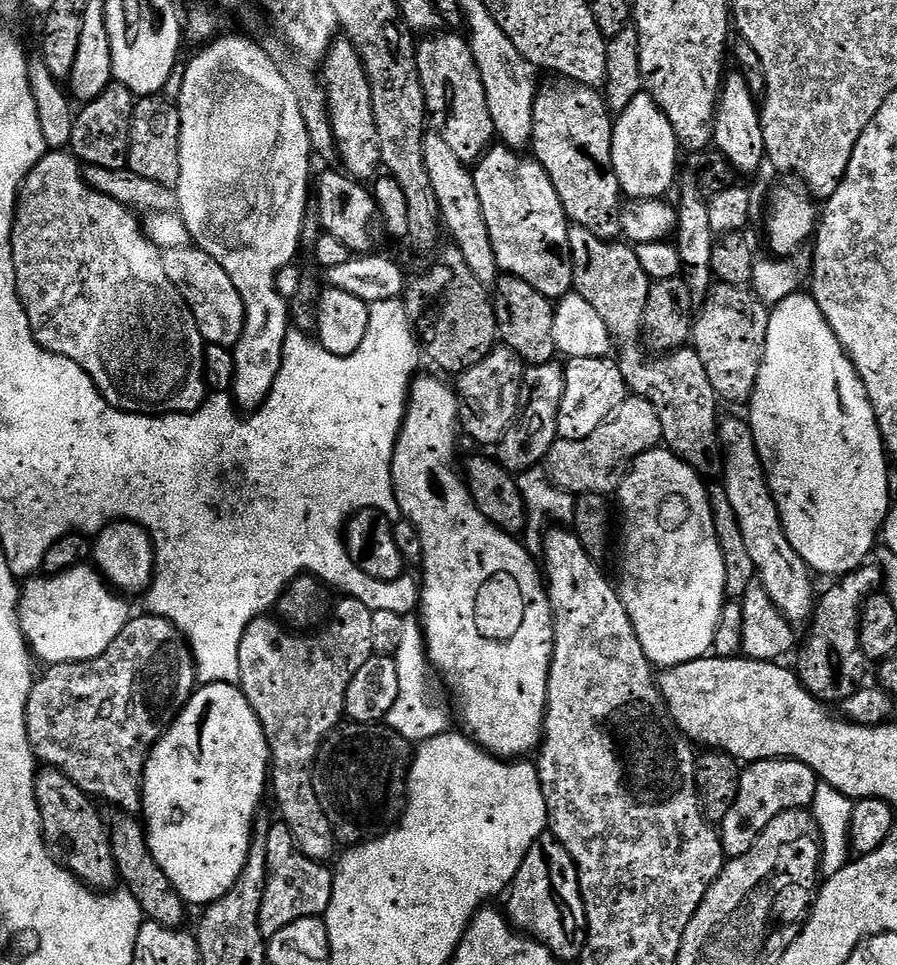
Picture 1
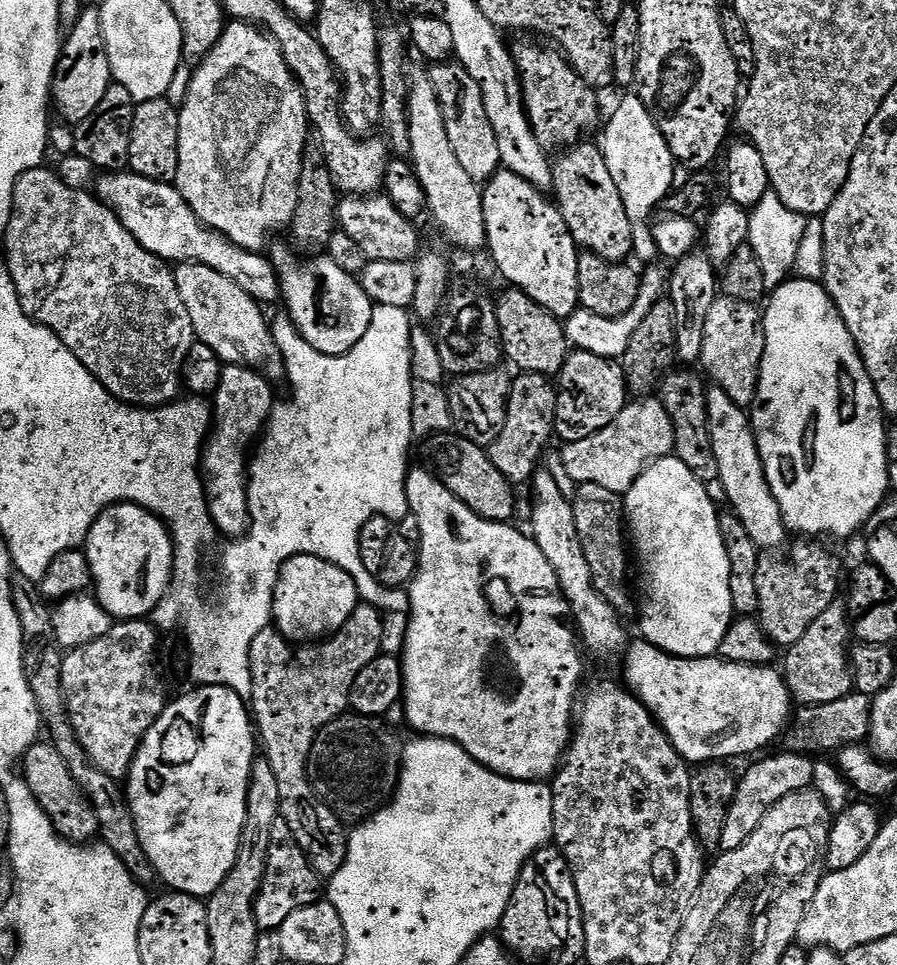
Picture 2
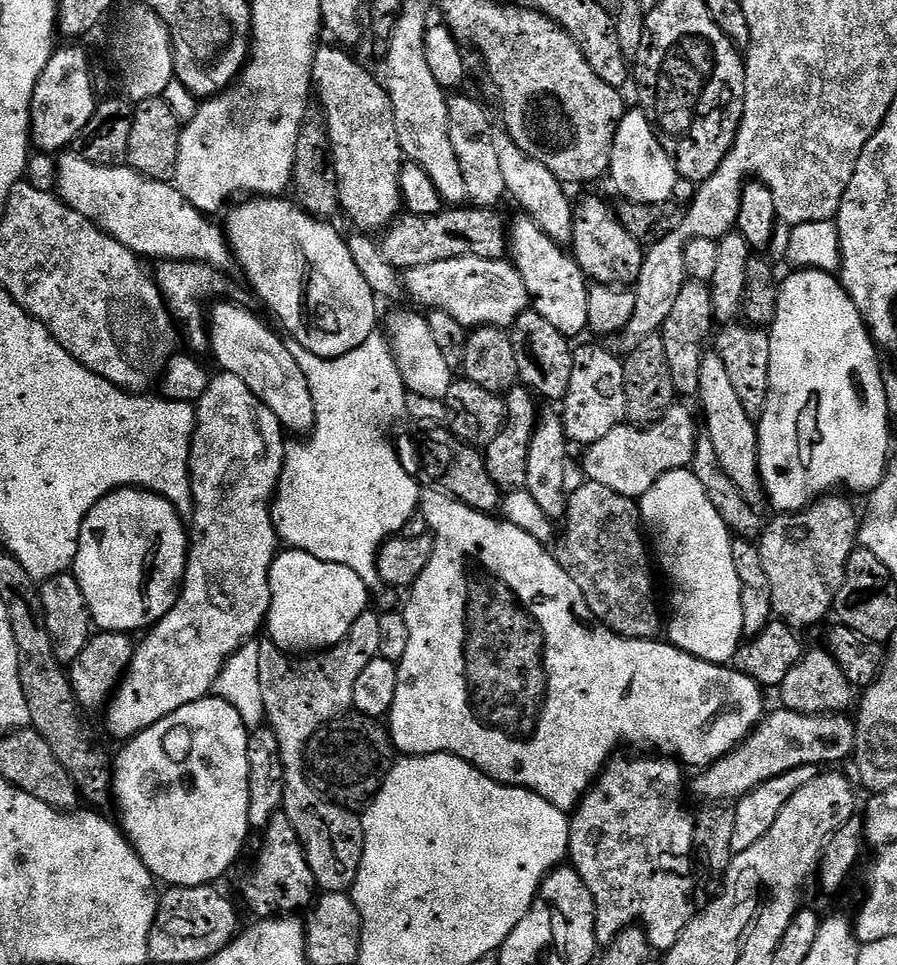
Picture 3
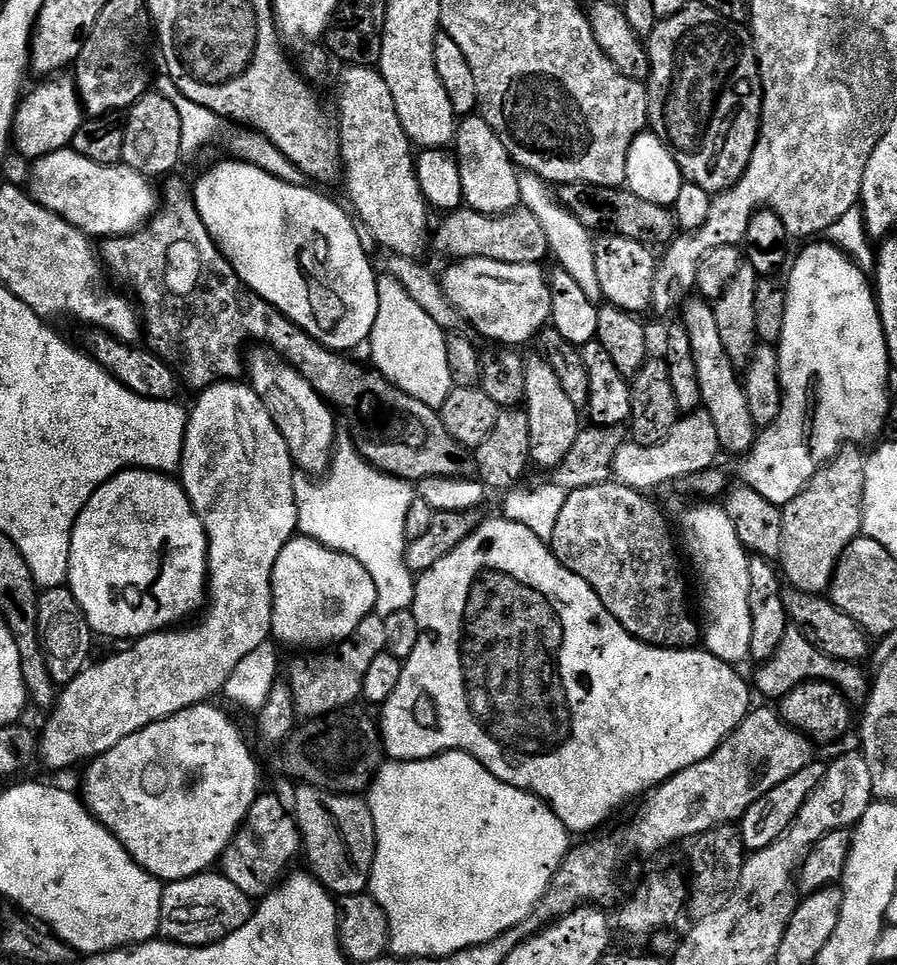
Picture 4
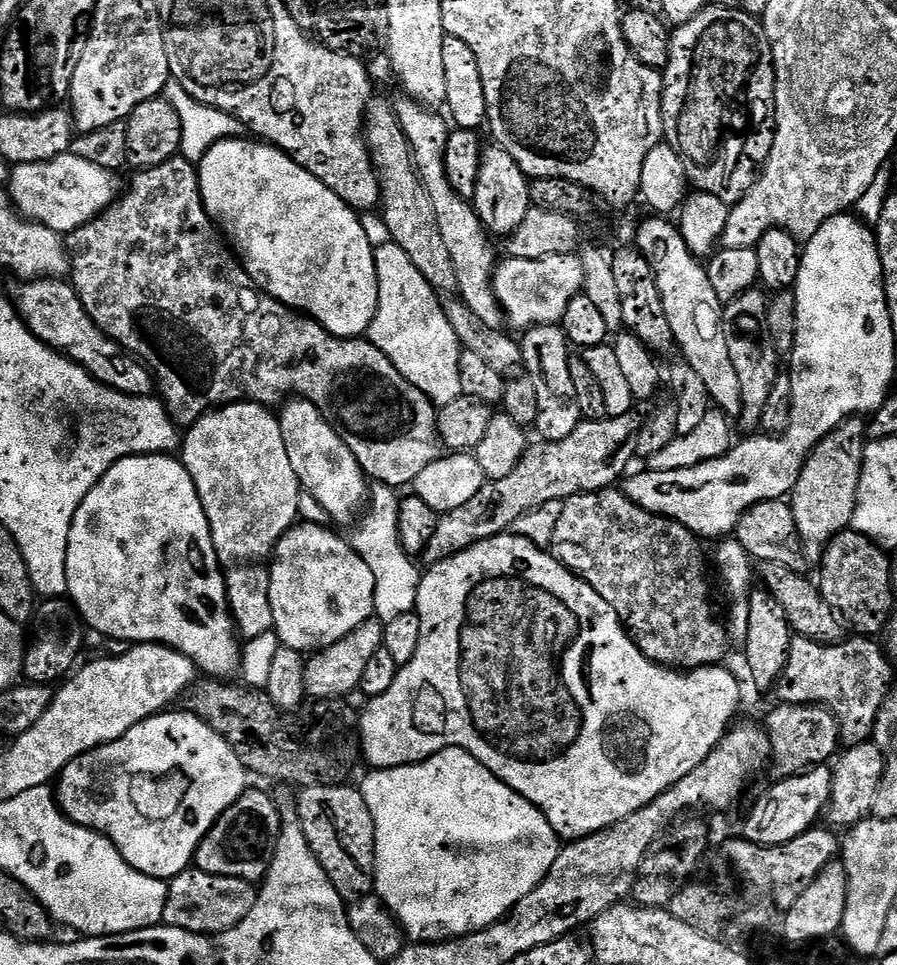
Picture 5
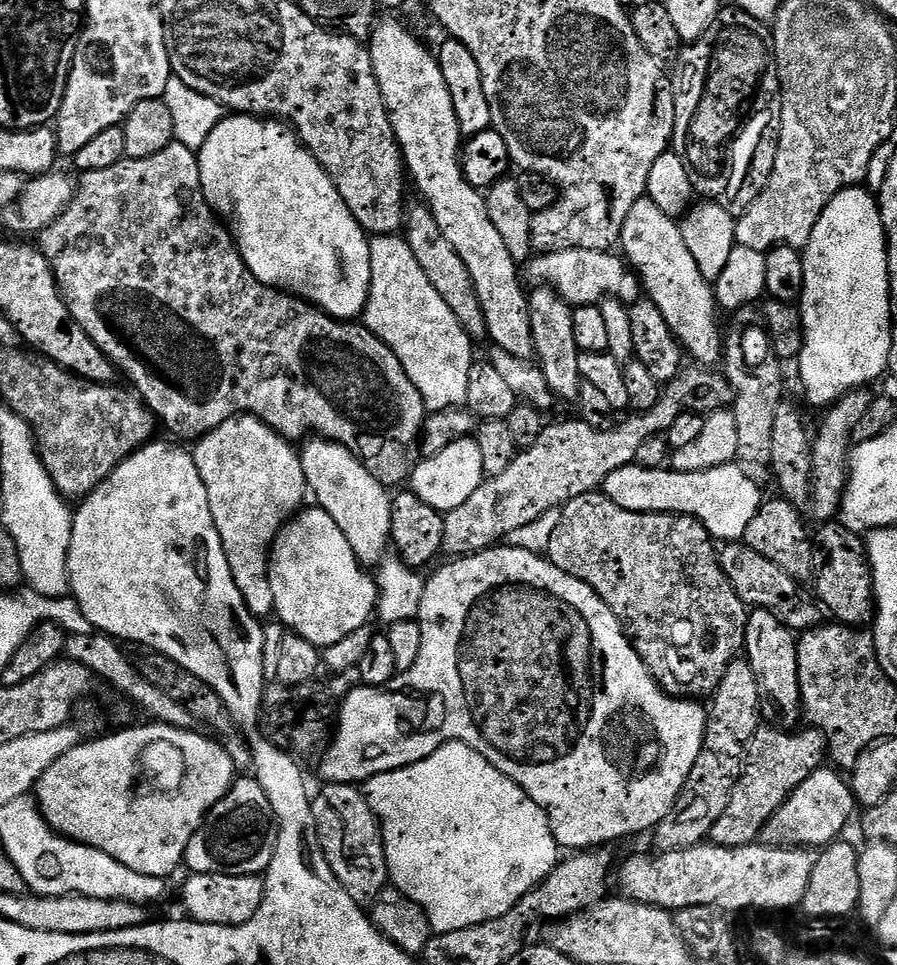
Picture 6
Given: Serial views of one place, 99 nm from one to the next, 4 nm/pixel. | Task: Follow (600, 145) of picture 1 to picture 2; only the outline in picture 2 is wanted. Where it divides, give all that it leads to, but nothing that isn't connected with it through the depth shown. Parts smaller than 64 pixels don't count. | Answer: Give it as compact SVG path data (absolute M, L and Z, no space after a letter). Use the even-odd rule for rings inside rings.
M580 144L565 156L555 157L552 174L555 203L576 244L612 263L625 261L634 246L634 222L626 214L614 178L610 178L603 151L597 145L595 148L592 144Z

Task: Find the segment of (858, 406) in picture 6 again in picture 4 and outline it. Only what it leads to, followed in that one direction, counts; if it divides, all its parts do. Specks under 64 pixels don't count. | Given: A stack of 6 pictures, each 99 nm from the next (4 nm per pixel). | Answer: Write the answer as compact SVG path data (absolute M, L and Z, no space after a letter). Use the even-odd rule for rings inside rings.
M846 444L837 456L823 464L816 471L814 478L797 494L790 503L782 508L782 542L778 568L783 579L788 580L798 592L824 594L831 589L832 575L842 558L842 550L850 546L855 536L862 532L862 506L864 505L864 487L866 486L865 453L855 444Z

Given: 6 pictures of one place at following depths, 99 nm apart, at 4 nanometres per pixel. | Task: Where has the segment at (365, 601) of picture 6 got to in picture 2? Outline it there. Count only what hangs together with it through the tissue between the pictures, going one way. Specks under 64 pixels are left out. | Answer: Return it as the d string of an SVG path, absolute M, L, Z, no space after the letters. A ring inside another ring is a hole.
M295 556L280 567L274 598L272 620L279 635L289 642L331 637L354 614L358 603L353 573L317 556Z

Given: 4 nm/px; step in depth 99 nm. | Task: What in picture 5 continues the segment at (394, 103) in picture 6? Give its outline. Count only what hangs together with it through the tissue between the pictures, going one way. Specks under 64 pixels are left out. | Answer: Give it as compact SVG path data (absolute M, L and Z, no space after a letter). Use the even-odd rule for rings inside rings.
M407 98L397 99L394 111L396 121L402 126L408 145L412 148L416 173L420 175L426 194L430 194L430 202L438 218L438 230L442 230L442 239L446 241L446 250L450 250L450 262L454 262L454 274L458 276L456 292L483 322L490 327L500 328L505 323L505 314L492 289L492 274L496 270L498 255L492 249L490 233L478 218L475 208L451 188L446 176L444 150L450 133L449 121L436 113L439 111Z

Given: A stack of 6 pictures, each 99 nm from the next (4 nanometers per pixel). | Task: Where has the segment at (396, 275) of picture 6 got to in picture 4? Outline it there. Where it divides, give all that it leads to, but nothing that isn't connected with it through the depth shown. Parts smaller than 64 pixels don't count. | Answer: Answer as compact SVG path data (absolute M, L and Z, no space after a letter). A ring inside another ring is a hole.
M384 274L377 279L378 318L374 318L370 345L375 371L385 376L395 388L426 402L426 406L440 409L454 387L450 374L450 361L446 359L446 332L422 310L407 293L402 282Z

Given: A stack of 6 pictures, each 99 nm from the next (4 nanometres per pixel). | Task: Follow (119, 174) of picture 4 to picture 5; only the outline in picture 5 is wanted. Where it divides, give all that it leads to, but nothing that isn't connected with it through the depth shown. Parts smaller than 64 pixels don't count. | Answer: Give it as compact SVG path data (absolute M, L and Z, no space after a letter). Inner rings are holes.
M65 154L46 162L11 165L6 191L21 216L37 220L55 232L67 234L95 220L117 199L118 188L116 192L116 184L112 180L115 180L113 173L102 170L102 166L94 166L94 162Z

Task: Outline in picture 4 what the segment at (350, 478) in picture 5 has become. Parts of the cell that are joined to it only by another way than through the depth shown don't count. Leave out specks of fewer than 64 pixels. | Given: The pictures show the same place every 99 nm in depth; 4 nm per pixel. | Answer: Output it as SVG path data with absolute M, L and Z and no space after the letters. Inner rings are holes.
M267 346L253 348L256 349L249 351L246 356L247 375L252 375L252 389L263 396L278 430L286 438L293 465L304 474L327 473L338 443L336 420L332 417L333 409L328 401L314 390L309 380L294 365L283 359L280 353Z

